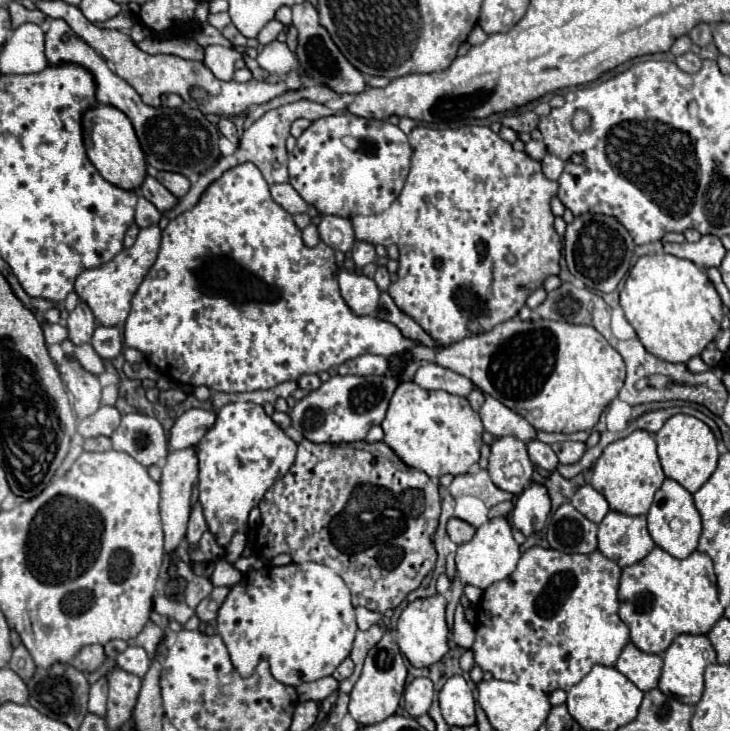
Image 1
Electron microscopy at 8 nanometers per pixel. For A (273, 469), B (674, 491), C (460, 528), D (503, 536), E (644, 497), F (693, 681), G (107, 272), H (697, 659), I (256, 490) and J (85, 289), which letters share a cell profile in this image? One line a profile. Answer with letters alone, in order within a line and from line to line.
A I
B
C
D
E
F H
G J

